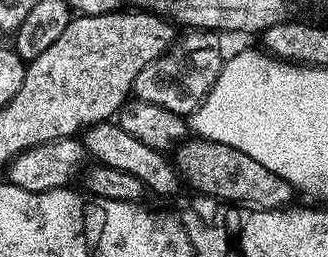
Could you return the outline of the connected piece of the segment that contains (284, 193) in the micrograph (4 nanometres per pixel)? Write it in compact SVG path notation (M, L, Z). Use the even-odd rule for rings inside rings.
M191 136L174 147L173 161L180 179L186 185L188 182L196 190L196 195L213 198L223 204L242 204L256 210L281 210L290 207L297 198L295 187L281 180L277 172L269 172L269 168L253 160L253 156L245 156L245 152L229 148L229 144Z

